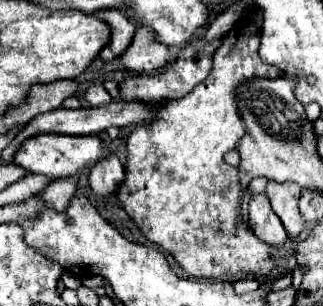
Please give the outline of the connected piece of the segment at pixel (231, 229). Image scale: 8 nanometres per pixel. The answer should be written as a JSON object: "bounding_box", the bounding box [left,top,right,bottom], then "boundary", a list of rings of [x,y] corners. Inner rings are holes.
{"bounding_box":[116,22,280,280],"boundary":[[[254,22],[236,24],[244,36],[226,36],[222,46],[214,54],[212,72],[202,84],[180,100],[170,100],[158,110],[158,120],[148,126],[138,126],[126,142],[126,178],[116,190],[116,200],[126,210],[128,218],[140,228],[140,232],[168,254],[172,254],[178,266],[192,278],[204,280],[236,280],[246,274],[268,274],[274,264],[270,258],[270,246],[260,242],[252,228],[246,228],[238,218],[238,200],[242,198],[238,170],[224,162],[224,154],[234,150],[236,142],[244,136],[244,122],[236,106],[236,90],[252,76],[280,78],[280,70],[260,62],[258,44],[260,34]]]}

